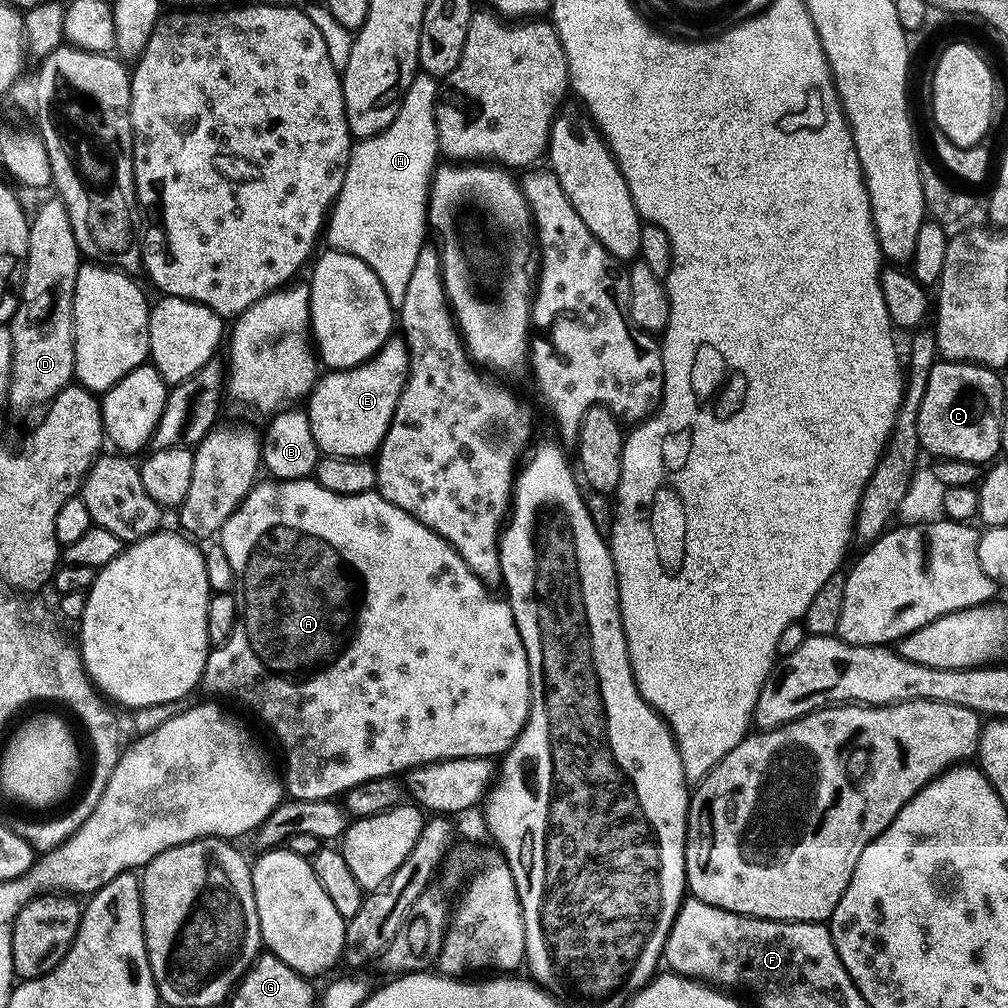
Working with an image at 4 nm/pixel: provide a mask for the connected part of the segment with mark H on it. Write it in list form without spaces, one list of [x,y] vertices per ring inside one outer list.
[[[417,74],[414,82],[410,82],[410,90],[404,95],[402,106],[398,110],[398,118],[383,132],[369,140],[359,141],[353,147],[351,157],[343,173],[344,185],[340,191],[340,201],[333,207],[330,219],[326,224],[326,240],[338,252],[354,254],[354,258],[362,258],[362,262],[373,266],[379,265],[379,260],[388,264],[396,264],[400,260],[400,252],[396,248],[380,248],[380,220],[388,216],[392,224],[400,224],[405,220],[412,224],[421,219],[420,204],[427,205],[434,192],[434,177],[438,171],[436,163],[442,160],[440,151],[440,135],[436,125],[436,107],[440,105],[442,91],[441,81]]]

